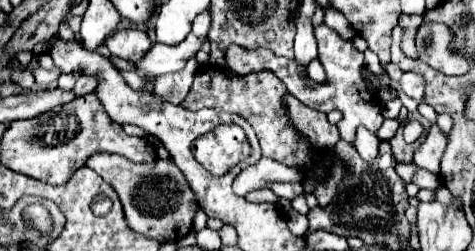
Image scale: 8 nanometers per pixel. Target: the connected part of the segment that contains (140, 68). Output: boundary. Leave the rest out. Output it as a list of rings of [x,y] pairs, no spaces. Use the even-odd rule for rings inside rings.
[[[193,33],[187,35],[187,39],[181,43],[181,47],[167,47],[161,43],[155,43],[151,47],[151,51],[139,61],[135,63],[137,73],[149,73],[149,75],[163,75],[163,73],[173,73],[173,71],[181,71],[187,61],[191,57],[195,57],[207,37],[197,37]]]

